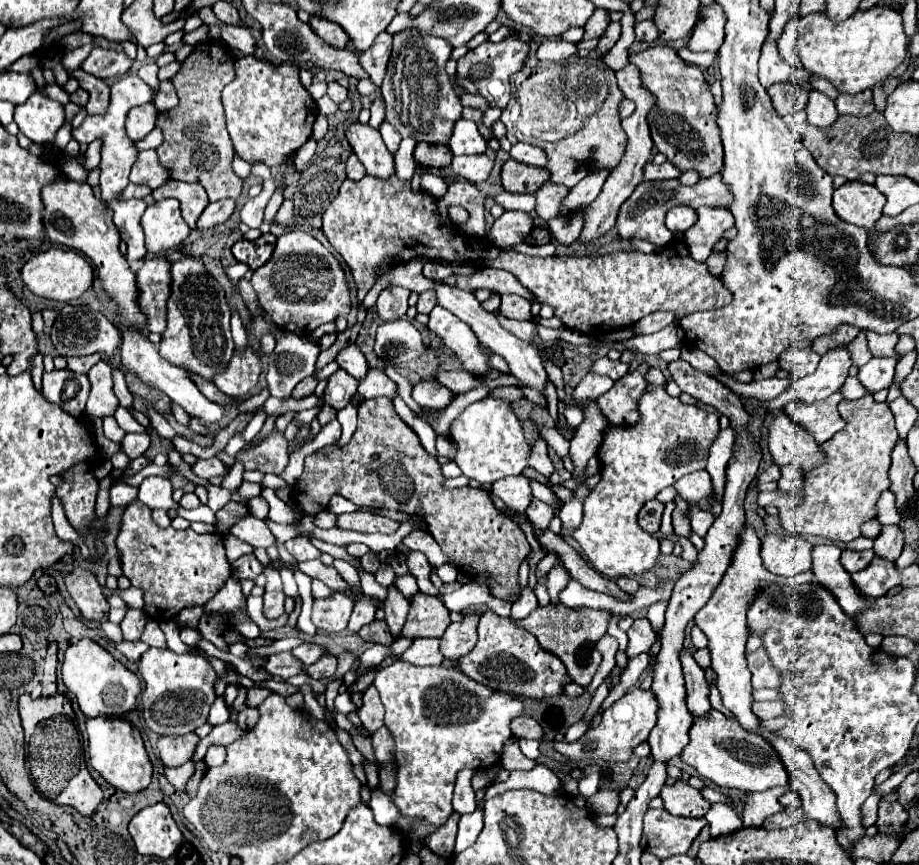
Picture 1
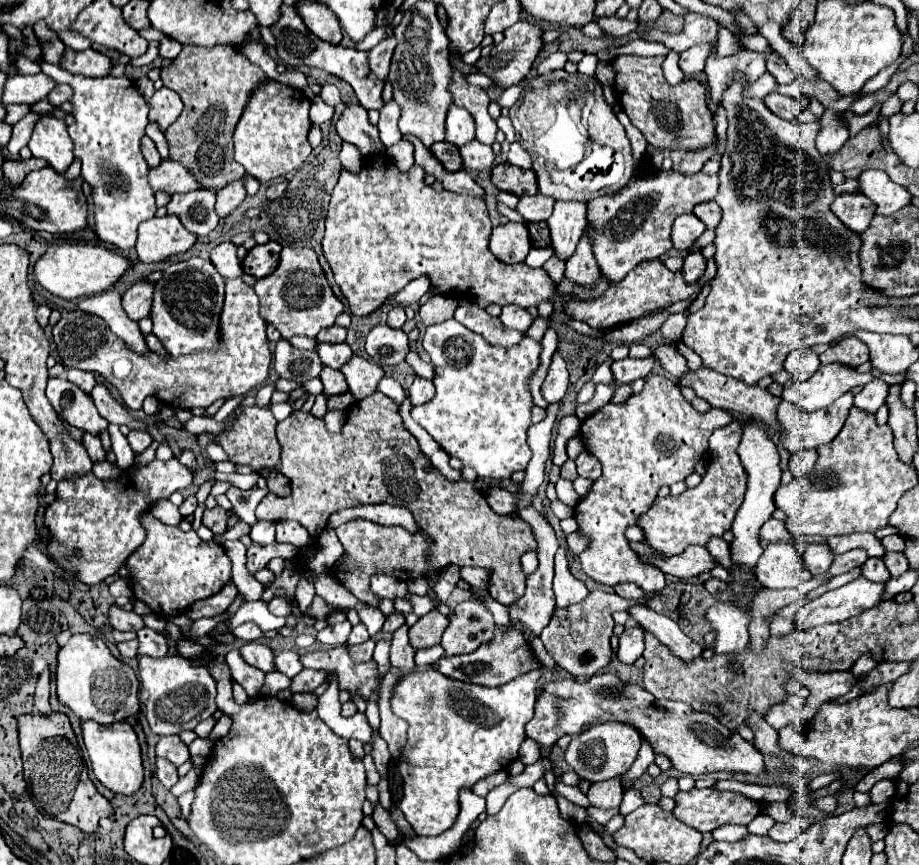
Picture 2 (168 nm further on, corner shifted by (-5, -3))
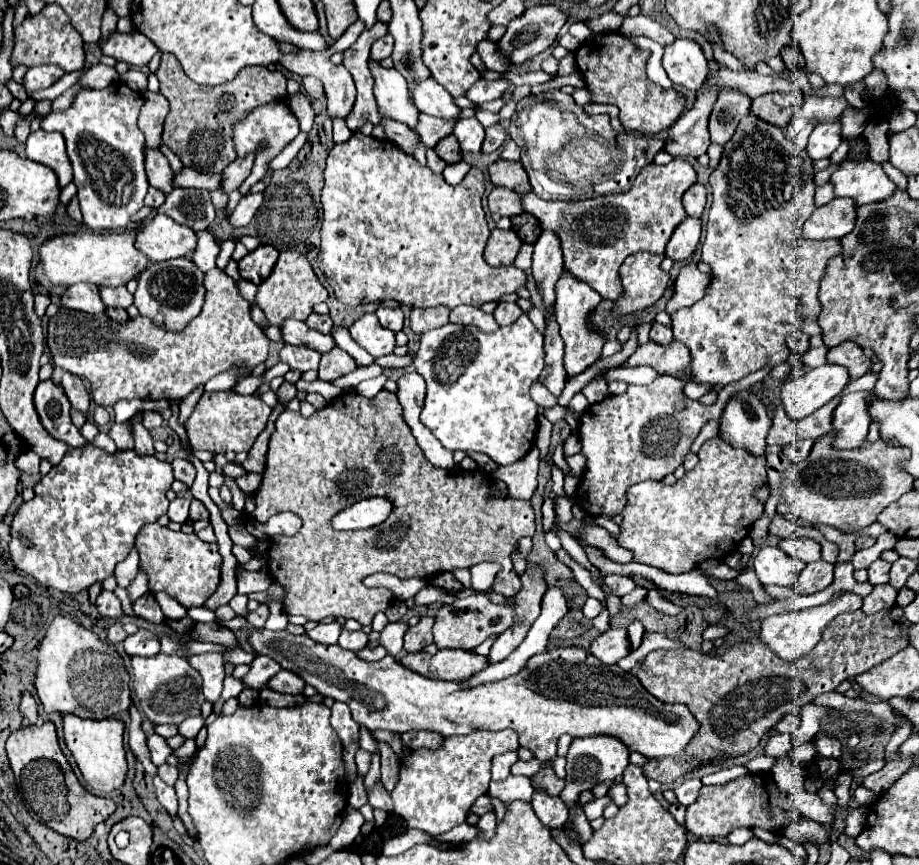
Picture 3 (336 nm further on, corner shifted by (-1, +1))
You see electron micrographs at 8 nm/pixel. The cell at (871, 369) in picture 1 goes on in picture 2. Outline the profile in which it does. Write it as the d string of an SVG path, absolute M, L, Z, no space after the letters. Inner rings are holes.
M873 378L869 384L863 386L863 390L855 396L853 406L867 412L867 414L875 414L887 398L889 392L889 384L885 384L881 378Z

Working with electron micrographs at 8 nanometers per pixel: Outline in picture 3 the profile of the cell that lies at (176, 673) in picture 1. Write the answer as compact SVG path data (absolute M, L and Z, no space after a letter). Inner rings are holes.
M155 654L151 658L133 656L133 688L141 702L145 716L153 724L181 724L189 716L197 716L201 712L201 704L205 696L201 692L201 674L191 668L191 664L181 656Z

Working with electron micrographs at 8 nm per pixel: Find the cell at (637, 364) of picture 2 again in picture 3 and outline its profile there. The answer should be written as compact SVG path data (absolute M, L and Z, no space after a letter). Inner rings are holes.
M673 340L669 348L659 348L659 344L647 342L645 346L639 346L635 354L631 354L621 366L629 368L629 366L643 366L643 364L655 368L659 374L667 374L681 380L683 384L693 382L693 376L687 372L691 366L691 354L685 348L685 344L677 340Z

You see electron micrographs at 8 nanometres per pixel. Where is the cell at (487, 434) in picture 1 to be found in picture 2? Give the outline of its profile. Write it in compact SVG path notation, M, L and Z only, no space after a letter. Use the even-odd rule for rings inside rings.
M451 318L425 330L423 348L435 366L435 396L431 402L415 406L413 418L449 456L475 468L479 476L509 478L513 472L525 470L531 460L527 444L533 408L529 380L539 366L541 342L523 334L517 348L497 348Z

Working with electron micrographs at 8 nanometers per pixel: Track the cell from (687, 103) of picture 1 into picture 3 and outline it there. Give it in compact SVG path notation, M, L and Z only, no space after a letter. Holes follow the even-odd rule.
M619 34L611 36L591 36L581 48L575 52L577 66L585 76L589 90L593 92L593 102L605 102L617 106L621 112L621 122L629 132L637 132L643 136L655 136L667 128L671 128L679 116L685 112L685 96L675 88L665 90L649 80L646 72L647 60L651 53L639 50L629 40Z

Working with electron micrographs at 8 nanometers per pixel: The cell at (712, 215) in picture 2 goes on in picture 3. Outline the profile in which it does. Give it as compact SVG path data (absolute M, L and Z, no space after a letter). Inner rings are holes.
M697 182L693 188L689 188L689 192L685 192L683 208L689 216L701 218L701 214L705 210L705 186L703 184Z

